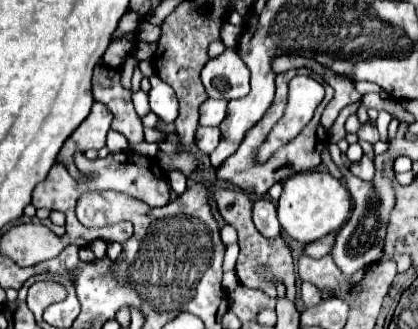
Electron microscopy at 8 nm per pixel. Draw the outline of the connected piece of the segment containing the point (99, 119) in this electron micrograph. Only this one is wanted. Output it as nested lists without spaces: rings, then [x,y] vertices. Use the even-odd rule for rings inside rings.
[[[95,103],[91,113],[85,117],[85,121],[77,127],[77,131],[73,131],[69,135],[69,141],[65,141],[57,161],[67,165],[67,169],[69,169],[69,157],[75,151],[105,147],[105,135],[111,127],[111,121],[113,121],[113,115],[109,113],[109,109],[101,103]]]

